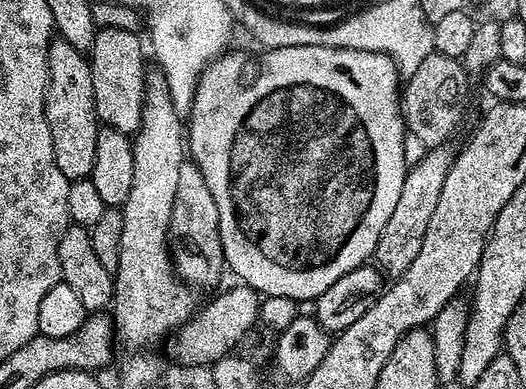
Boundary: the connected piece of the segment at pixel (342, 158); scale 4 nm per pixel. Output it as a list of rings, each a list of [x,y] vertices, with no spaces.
[[[332,45],[266,49],[263,53],[265,65],[261,65],[260,59],[249,53],[233,52],[226,51],[216,57],[197,80],[193,106],[187,114],[187,153],[193,164],[203,171],[203,179],[207,179],[211,199],[215,199],[215,207],[219,207],[219,235],[228,272],[233,272],[238,282],[251,286],[266,298],[286,297],[289,301],[312,302],[319,295],[323,295],[323,291],[327,291],[327,287],[331,287],[335,279],[366,264],[374,256],[383,227],[394,214],[395,203],[398,202],[407,170],[407,130],[405,119],[401,115],[397,64],[385,53],[335,49]]]

